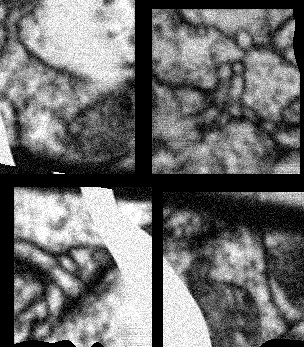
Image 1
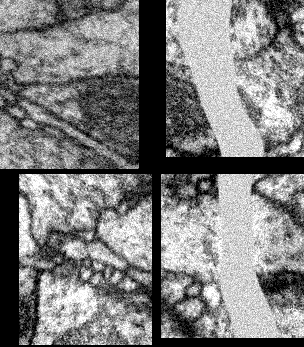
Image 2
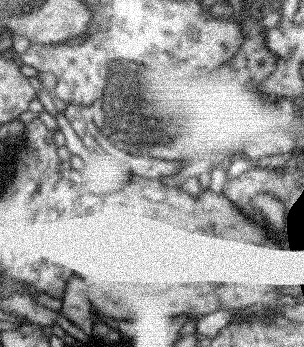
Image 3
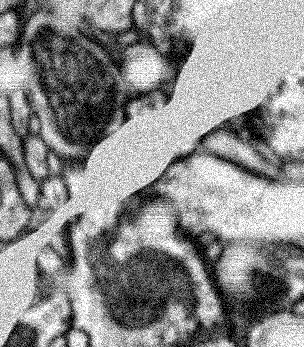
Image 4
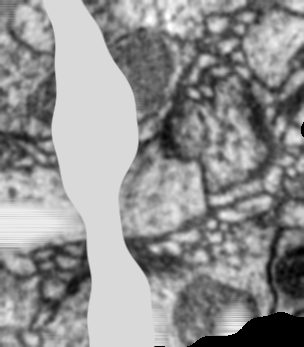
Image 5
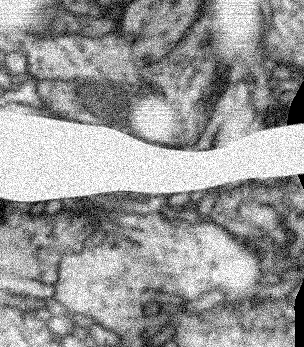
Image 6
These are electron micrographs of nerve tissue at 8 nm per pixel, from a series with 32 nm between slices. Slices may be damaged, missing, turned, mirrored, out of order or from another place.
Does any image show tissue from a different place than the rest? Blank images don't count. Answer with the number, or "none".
4

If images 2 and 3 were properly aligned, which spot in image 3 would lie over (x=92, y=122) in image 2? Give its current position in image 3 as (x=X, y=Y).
(x=104, y=117)

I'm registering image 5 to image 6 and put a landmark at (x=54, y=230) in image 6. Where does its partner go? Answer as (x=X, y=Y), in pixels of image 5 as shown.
(x=202, y=123)

